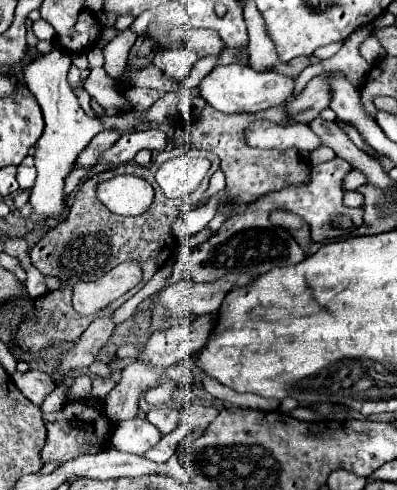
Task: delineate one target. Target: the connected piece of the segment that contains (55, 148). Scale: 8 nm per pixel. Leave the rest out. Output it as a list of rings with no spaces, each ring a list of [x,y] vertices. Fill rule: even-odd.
[[[50,51],[38,59],[34,59],[32,63],[28,63],[24,67],[24,81],[26,87],[34,93],[34,97],[38,99],[40,107],[42,107],[42,115],[44,115],[44,135],[36,141],[36,151],[34,151],[34,167],[36,167],[36,181],[30,193],[30,205],[34,209],[34,213],[42,215],[44,219],[62,219],[64,211],[66,211],[66,191],[64,191],[64,181],[68,177],[68,173],[74,169],[74,163],[80,155],[80,151],[94,139],[96,133],[100,133],[102,129],[134,129],[138,125],[136,119],[104,119],[104,115],[100,117],[88,117],[82,107],[78,105],[76,95],[72,93],[72,89],[68,87],[66,75],[70,69],[70,57],[64,51]]]

